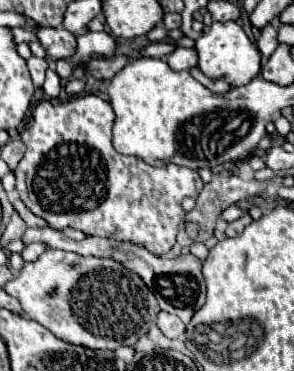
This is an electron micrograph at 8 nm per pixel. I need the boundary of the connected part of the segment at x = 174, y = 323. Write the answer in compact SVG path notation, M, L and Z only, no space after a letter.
M164 311L158 313L158 327L170 339L180 339L184 337L184 331L186 331L186 325L176 315L170 315Z

